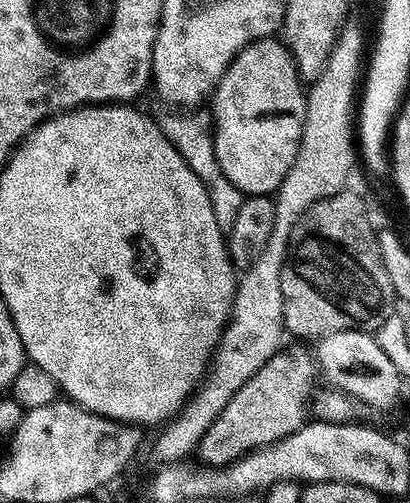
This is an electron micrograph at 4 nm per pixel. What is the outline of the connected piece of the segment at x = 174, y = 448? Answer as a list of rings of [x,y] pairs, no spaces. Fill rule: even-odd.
[[[352,23],[346,24],[344,28],[342,28],[341,32],[337,34],[337,41],[333,45],[333,50],[331,51],[329,58],[327,59],[325,66],[323,67],[323,71],[319,74],[316,81],[312,82],[308,86],[307,96],[305,98],[305,126],[303,127],[303,131],[301,132],[301,142],[299,143],[299,147],[297,148],[297,154],[295,155],[295,159],[291,163],[291,167],[287,171],[287,175],[283,179],[283,183],[277,189],[276,196],[279,198],[274,200],[273,206],[275,207],[275,223],[271,227],[271,239],[267,239],[267,247],[263,247],[263,251],[259,254],[259,259],[255,259],[255,263],[251,263],[251,267],[247,267],[240,274],[239,280],[236,282],[235,288],[233,290],[233,308],[229,314],[228,322],[225,326],[223,332],[221,332],[221,339],[217,342],[217,348],[213,350],[211,354],[211,360],[206,368],[204,377],[201,378],[200,381],[197,382],[197,388],[193,390],[192,393],[189,394],[186,402],[182,405],[181,410],[179,410],[174,417],[169,418],[168,421],[164,422],[160,426],[159,432],[161,434],[158,435],[157,438],[153,441],[153,453],[158,457],[161,463],[170,463],[170,462],[184,462],[186,458],[189,456],[188,453],[192,454],[198,443],[203,439],[203,435],[207,431],[207,427],[211,427],[211,423],[215,423],[215,419],[221,414],[223,411],[223,407],[227,407],[227,403],[231,403],[231,395],[235,395],[235,391],[239,391],[239,387],[243,387],[243,383],[247,383],[247,379],[251,379],[251,375],[255,375],[255,371],[259,371],[259,367],[263,367],[263,363],[267,363],[267,359],[271,359],[277,354],[277,350],[282,348],[283,342],[281,341],[284,337],[287,337],[287,330],[285,327],[285,320],[283,319],[283,283],[281,282],[281,276],[283,275],[283,263],[285,262],[285,256],[287,255],[287,251],[289,250],[289,240],[291,239],[291,231],[295,228],[295,226],[299,223],[299,219],[304,213],[307,212],[311,206],[315,203],[319,203],[323,199],[327,199],[331,195],[335,195],[336,193],[342,192],[346,188],[345,180],[349,177],[349,172],[353,169],[353,151],[355,155],[355,131],[353,135],[353,121],[355,125],[355,101],[353,105],[353,96],[355,98],[359,93],[359,81],[357,85],[357,76],[359,78],[363,73],[363,63],[361,67],[361,52],[365,49],[365,41],[361,38],[361,29],[357,25],[352,25]]]

